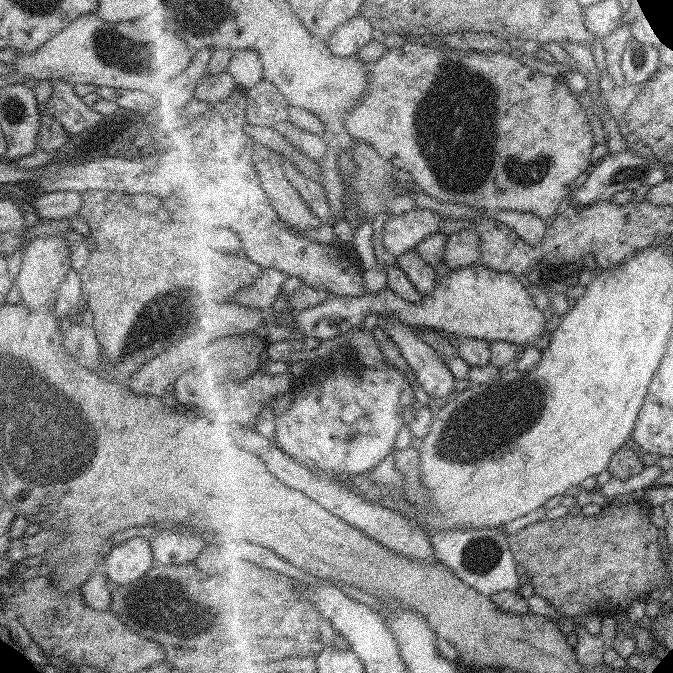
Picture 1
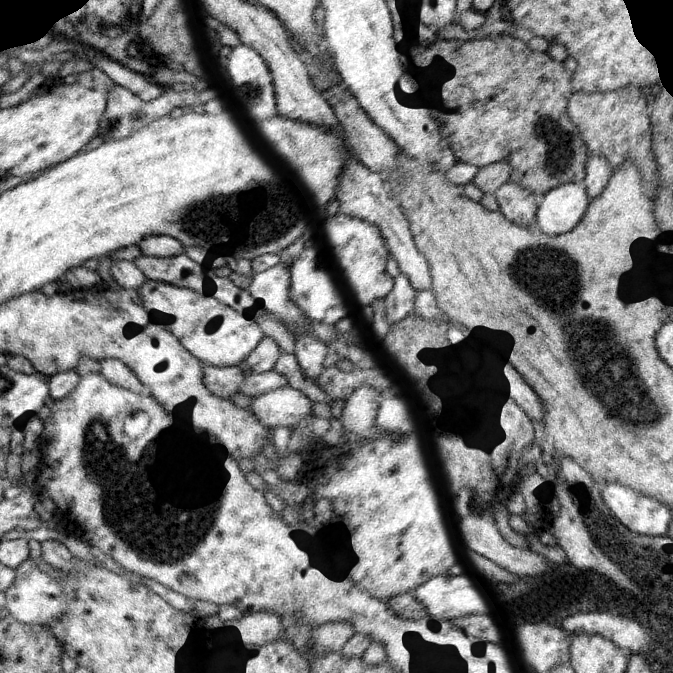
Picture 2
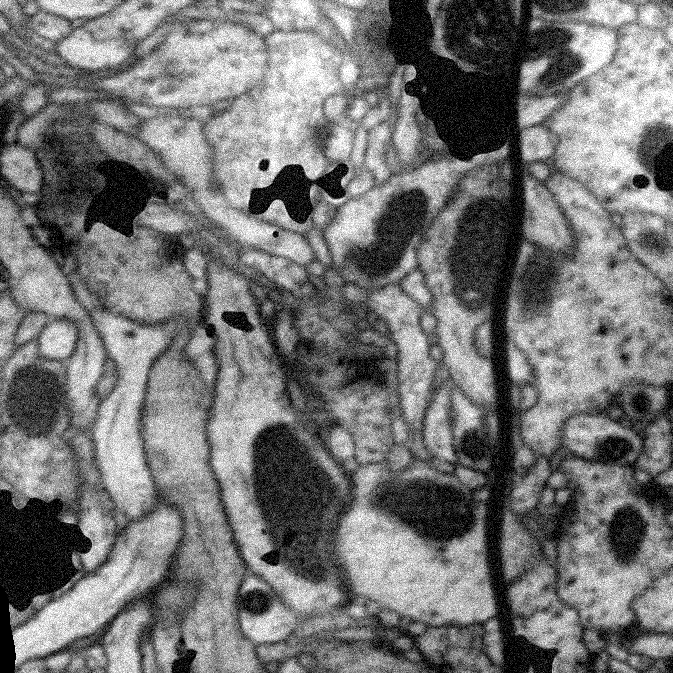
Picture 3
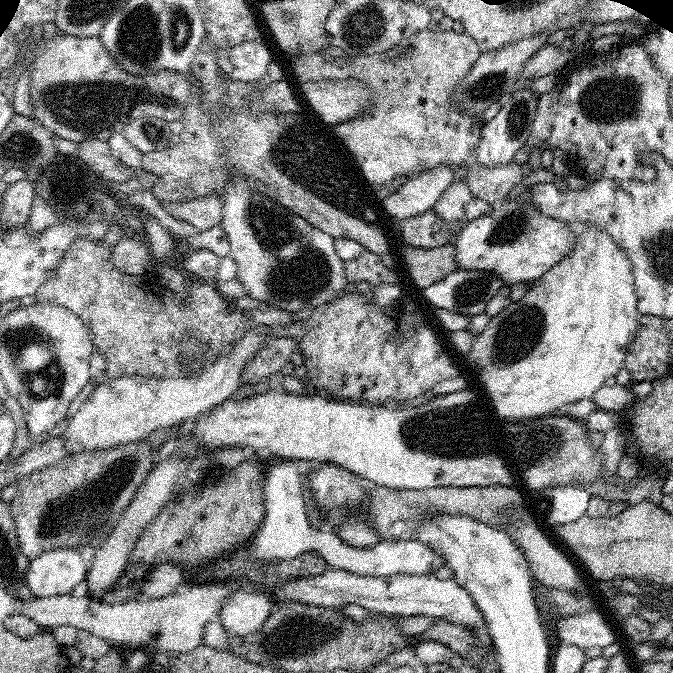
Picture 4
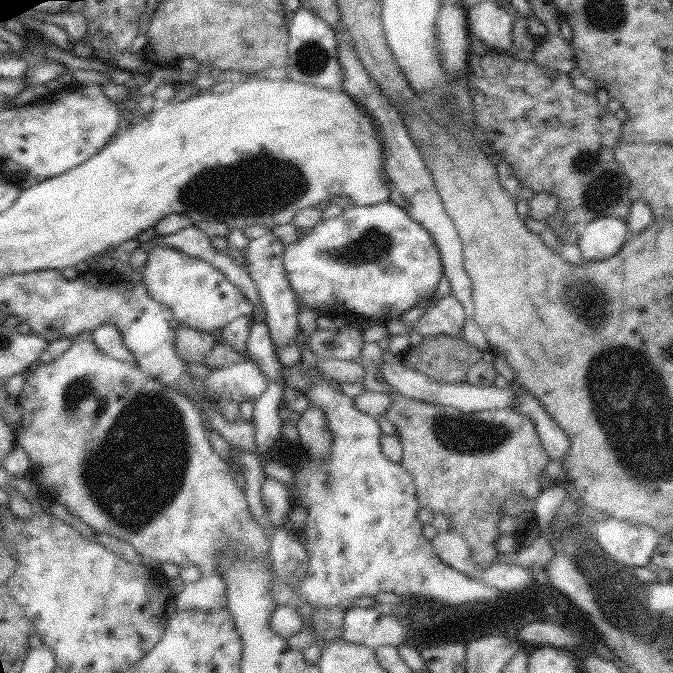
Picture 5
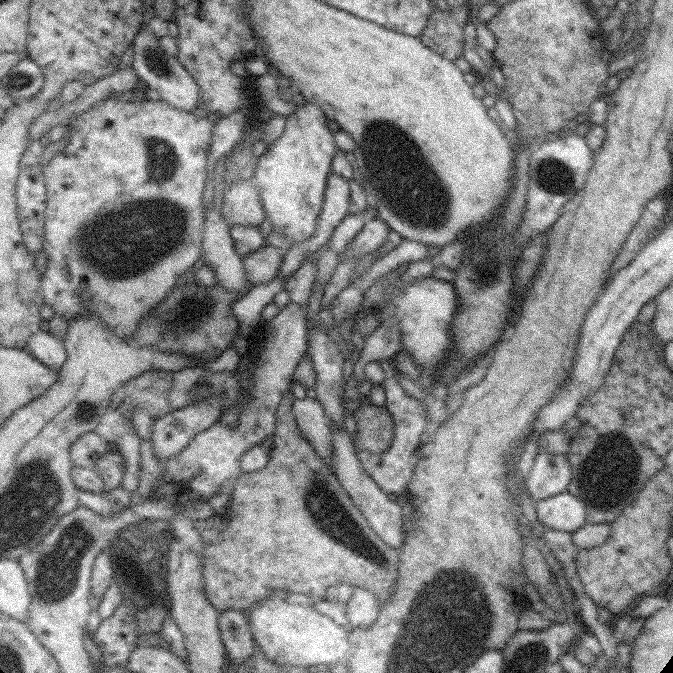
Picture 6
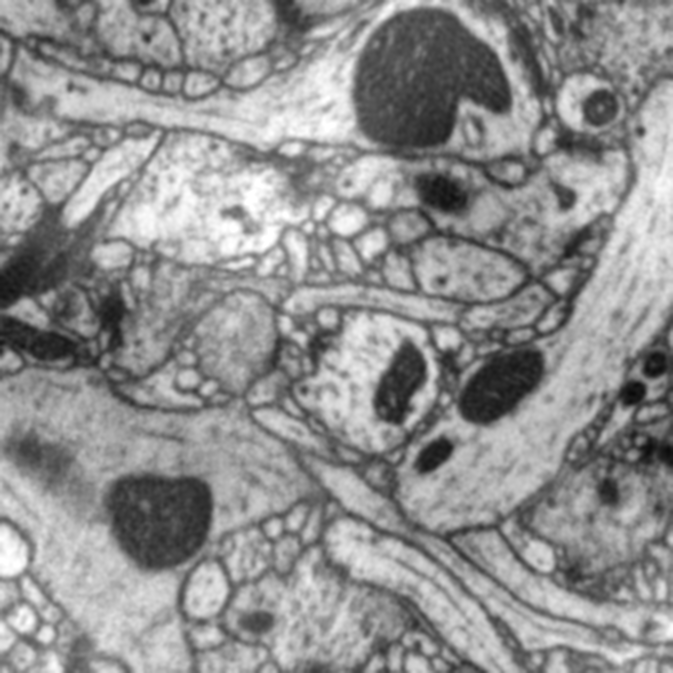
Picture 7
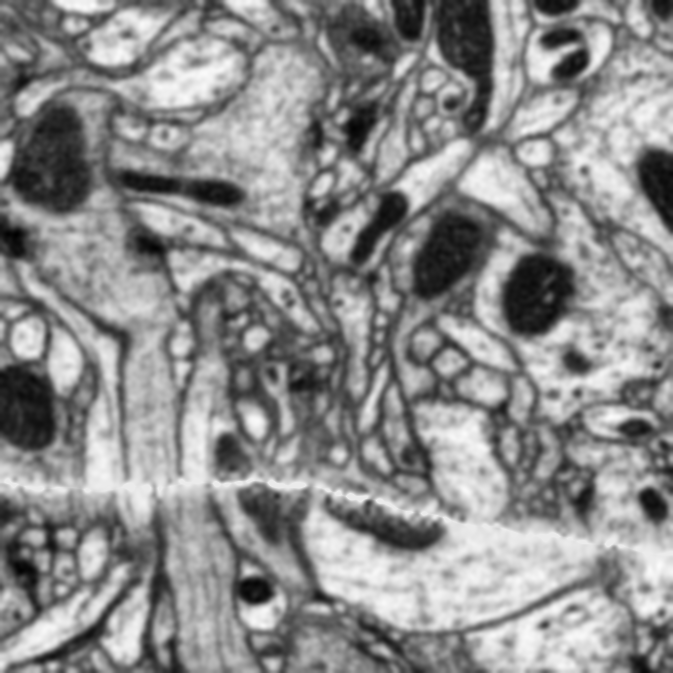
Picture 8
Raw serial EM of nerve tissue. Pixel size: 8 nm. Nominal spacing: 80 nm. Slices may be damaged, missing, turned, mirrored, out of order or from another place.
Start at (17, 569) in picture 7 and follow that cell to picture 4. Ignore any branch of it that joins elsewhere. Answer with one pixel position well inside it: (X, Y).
(59, 572)

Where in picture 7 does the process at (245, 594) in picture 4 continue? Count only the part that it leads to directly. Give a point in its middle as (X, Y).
(207, 594)

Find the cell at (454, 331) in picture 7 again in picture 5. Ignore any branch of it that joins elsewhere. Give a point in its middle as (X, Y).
(263, 255)

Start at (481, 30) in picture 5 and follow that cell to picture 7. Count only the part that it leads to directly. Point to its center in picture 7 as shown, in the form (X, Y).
(418, 668)

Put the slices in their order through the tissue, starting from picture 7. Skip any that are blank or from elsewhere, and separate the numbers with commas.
7, 2, 5, 1, 6, 8, 3, 4

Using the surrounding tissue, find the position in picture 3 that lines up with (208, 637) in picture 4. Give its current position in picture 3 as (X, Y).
(34, 315)

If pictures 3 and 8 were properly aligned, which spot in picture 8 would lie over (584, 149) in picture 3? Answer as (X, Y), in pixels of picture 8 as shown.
(580, 162)

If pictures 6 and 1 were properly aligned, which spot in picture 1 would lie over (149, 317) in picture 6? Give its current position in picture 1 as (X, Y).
(377, 143)

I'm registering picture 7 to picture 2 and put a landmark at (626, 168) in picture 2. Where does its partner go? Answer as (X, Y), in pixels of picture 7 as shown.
(175, 657)

